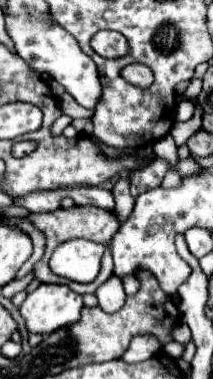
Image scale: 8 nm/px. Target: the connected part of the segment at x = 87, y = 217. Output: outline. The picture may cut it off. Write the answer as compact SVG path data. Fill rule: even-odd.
M73 205L73 207L59 208L57 211L51 211L51 213L40 213L37 216L37 213L30 213L28 219L33 223L33 225L37 229L41 229L45 235L47 235L47 247L45 247L45 255L41 257L41 261L33 267L33 271L35 271L35 277L41 281L41 283L65 283L65 285L69 285L73 291L77 291L77 293L95 293L95 289L103 283L103 281L107 281L109 279L109 275L113 273L113 259L111 259L111 255L109 253L105 253L103 255L103 259L101 259L101 271L99 271L99 277L95 279L95 283L77 283L77 281L71 281L71 279L63 279L63 277L57 277L55 273L51 273L51 269L49 269L49 257L51 257L51 253L53 253L53 249L57 247L57 245L61 245L63 241L69 241L69 239L89 239L89 241L95 241L95 243L107 243L113 235L115 235L115 231L117 231L117 227L119 227L119 221L117 221L117 217L115 217L115 213L111 213L111 211L105 211L105 209L99 209L99 207L79 207L79 205Z

